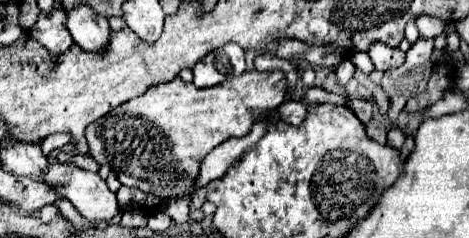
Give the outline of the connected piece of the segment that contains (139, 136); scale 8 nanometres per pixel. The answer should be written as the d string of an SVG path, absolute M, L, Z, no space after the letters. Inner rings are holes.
M246 71L238 79L226 79L226 83L218 83L218 87L198 89L192 83L184 83L176 77L170 83L150 87L144 95L130 99L116 107L112 113L104 115L96 121L96 161L100 165L108 165L122 185L138 187L152 195L162 195L162 199L176 199L184 195L192 195L194 181L200 171L202 159L222 141L230 137L244 137L254 121L266 117L268 113L276 111L288 93L288 81L282 71Z

